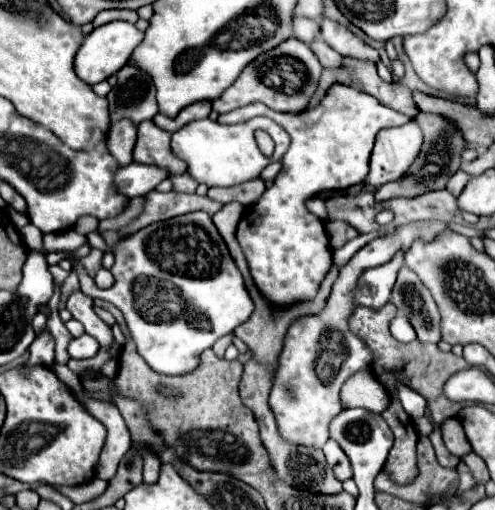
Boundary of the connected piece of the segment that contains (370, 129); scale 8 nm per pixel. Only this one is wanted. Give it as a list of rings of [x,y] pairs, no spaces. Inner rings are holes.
[[[332,85],[320,105],[312,111],[296,115],[276,113],[264,103],[250,103],[218,117],[222,125],[244,123],[248,117],[264,115],[274,119],[290,137],[290,149],[282,159],[282,171],[274,185],[250,205],[238,223],[238,243],[246,253],[250,275],[258,291],[270,305],[290,305],[290,301],[310,301],[318,293],[322,277],[330,271],[332,251],[328,249],[328,235],[324,223],[306,209],[306,199],[324,191],[342,191],[362,183],[368,173],[370,151],[378,131],[384,127],[398,127],[410,121],[404,113],[384,107],[368,93],[344,85]],[[262,207],[262,209],[256,209]]]

